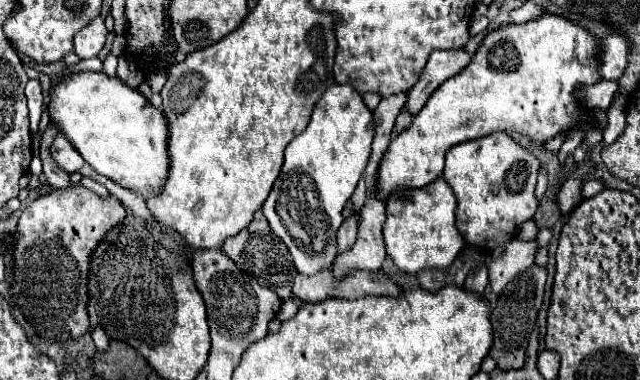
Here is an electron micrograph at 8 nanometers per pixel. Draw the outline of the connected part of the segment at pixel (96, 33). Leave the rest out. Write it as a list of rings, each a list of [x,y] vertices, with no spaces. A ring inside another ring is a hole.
[[[97,16],[75,34],[75,54],[79,58],[95,58],[105,46],[105,38],[107,38],[105,22],[101,16]]]

